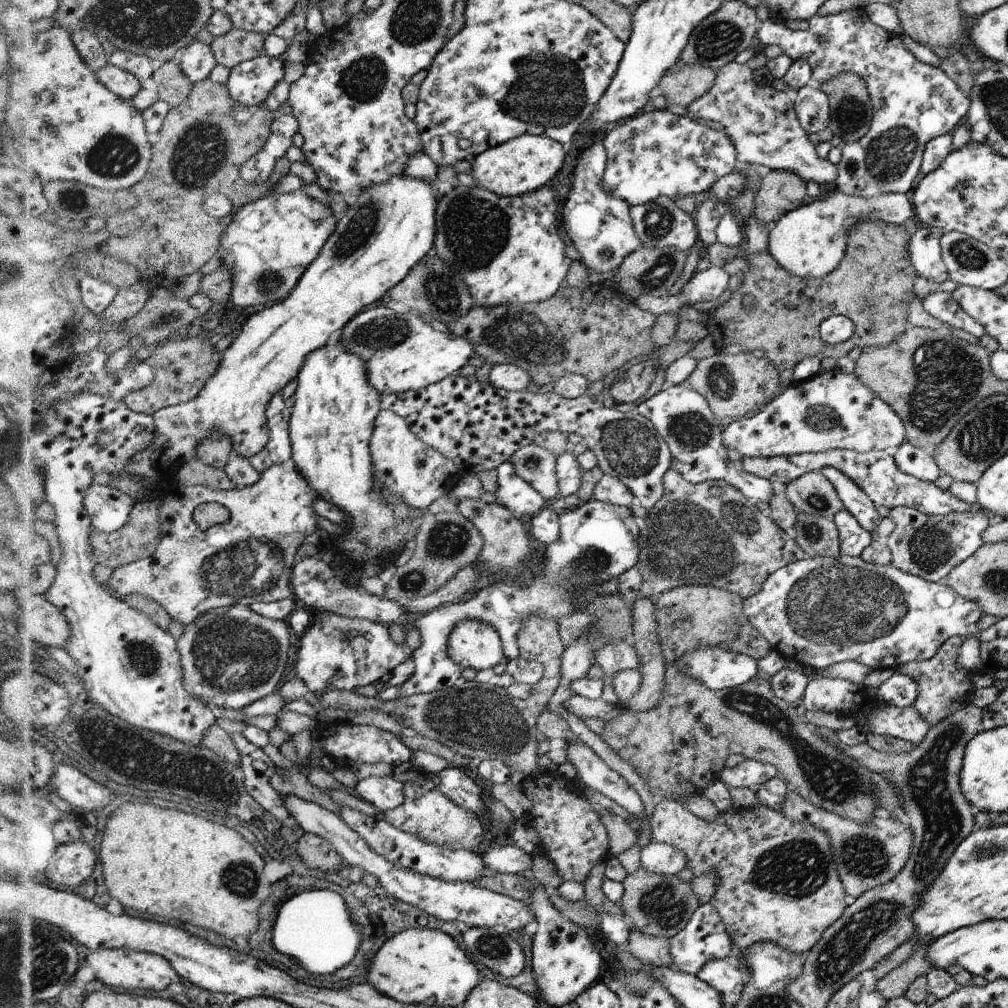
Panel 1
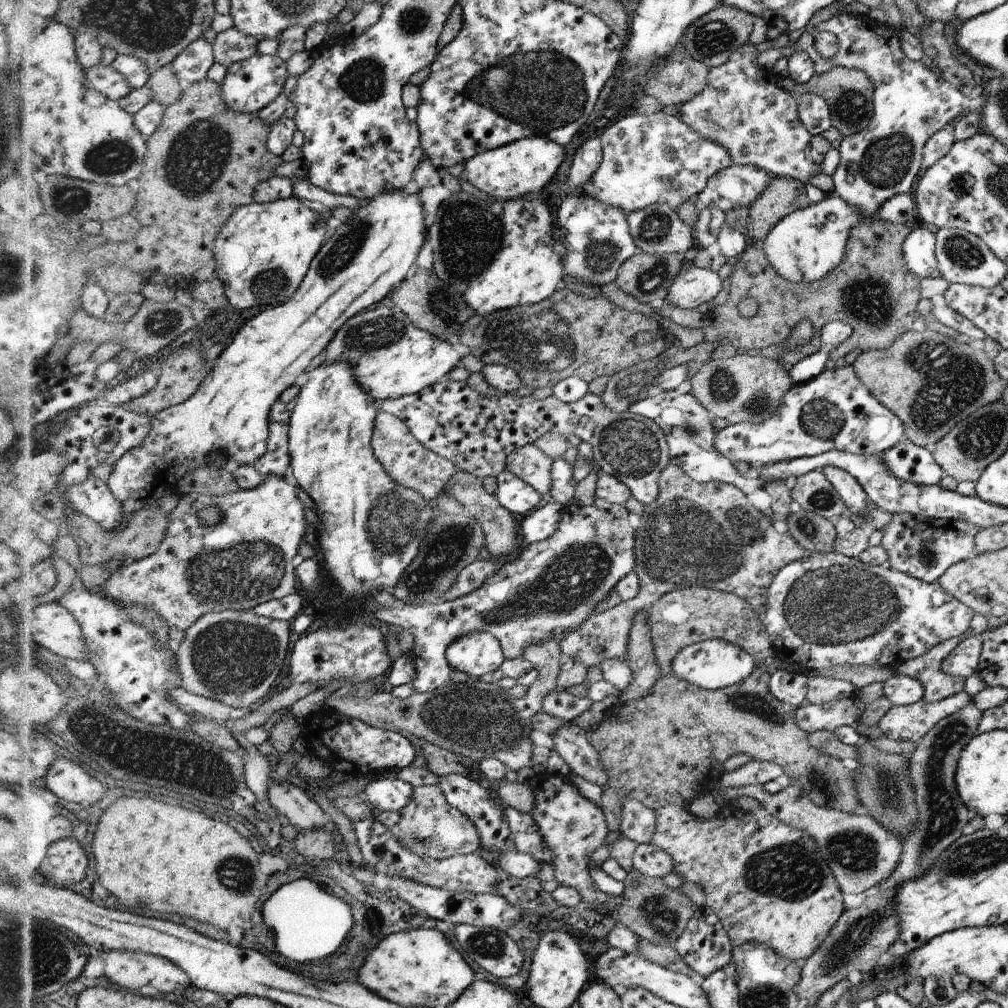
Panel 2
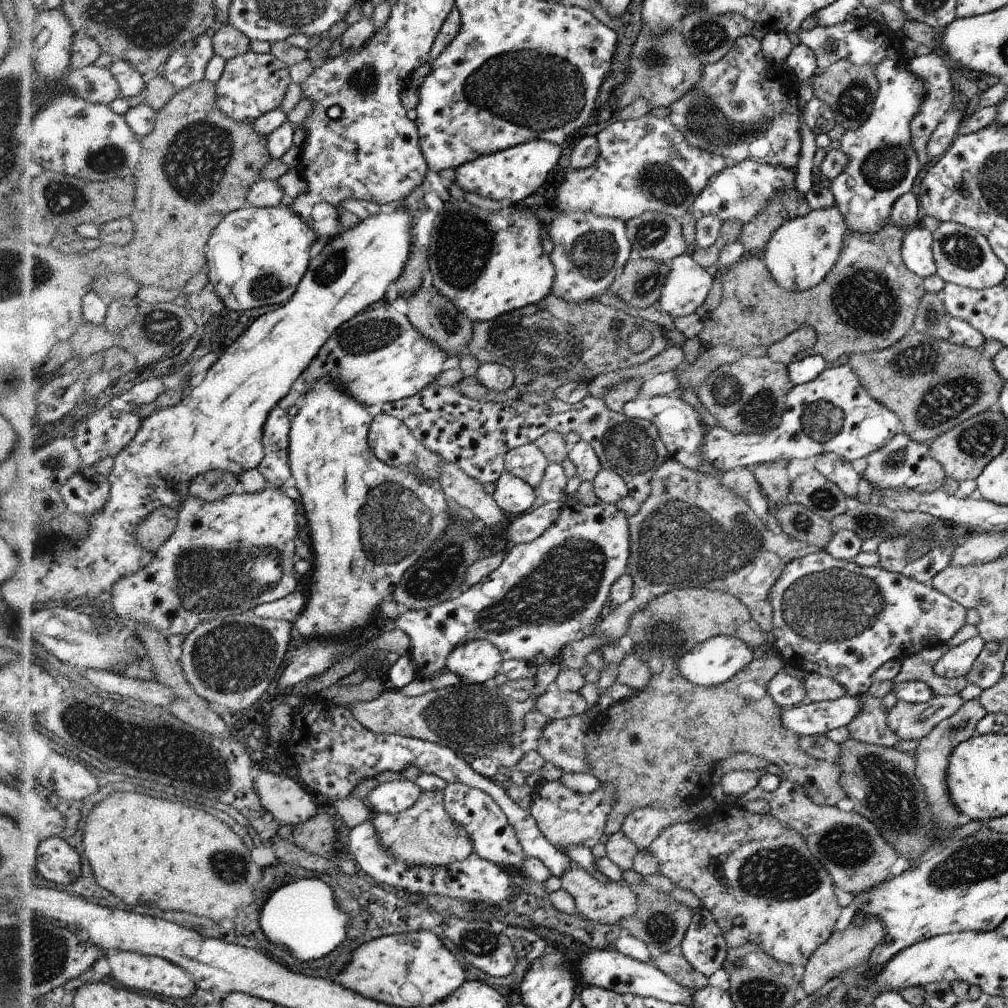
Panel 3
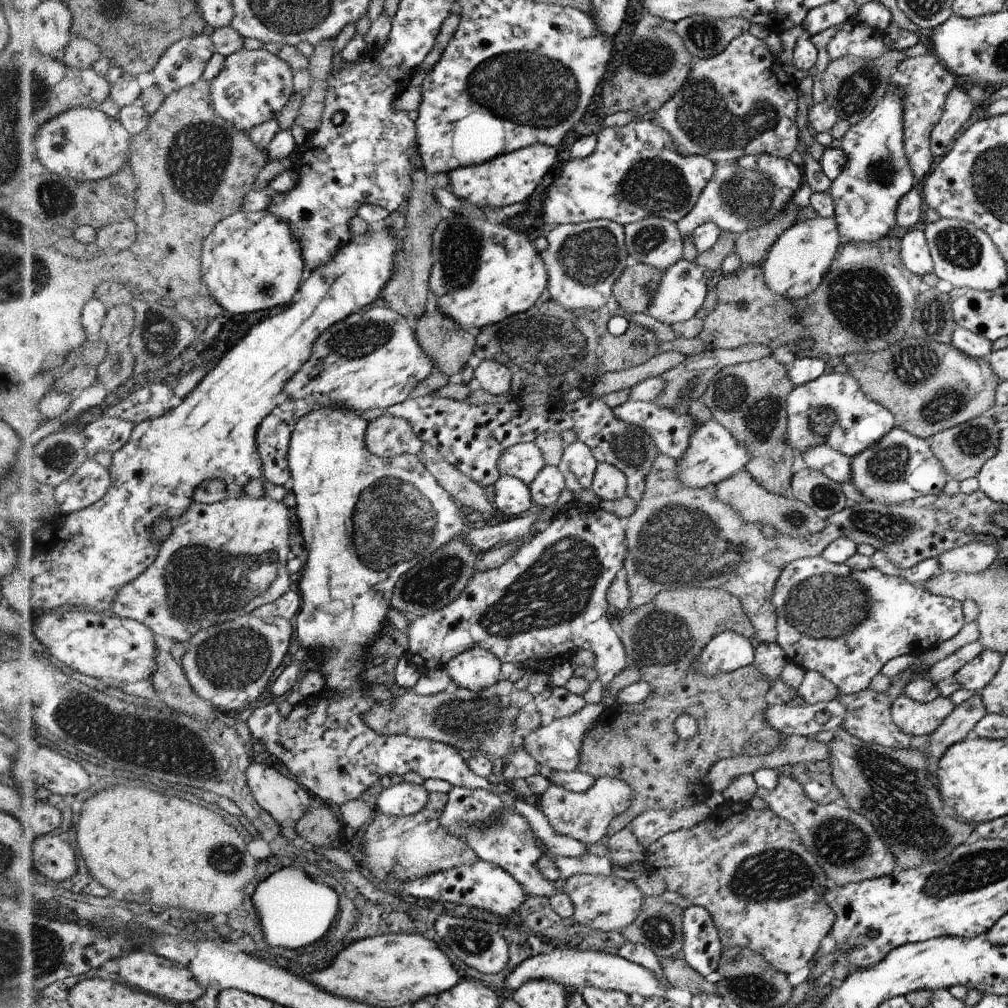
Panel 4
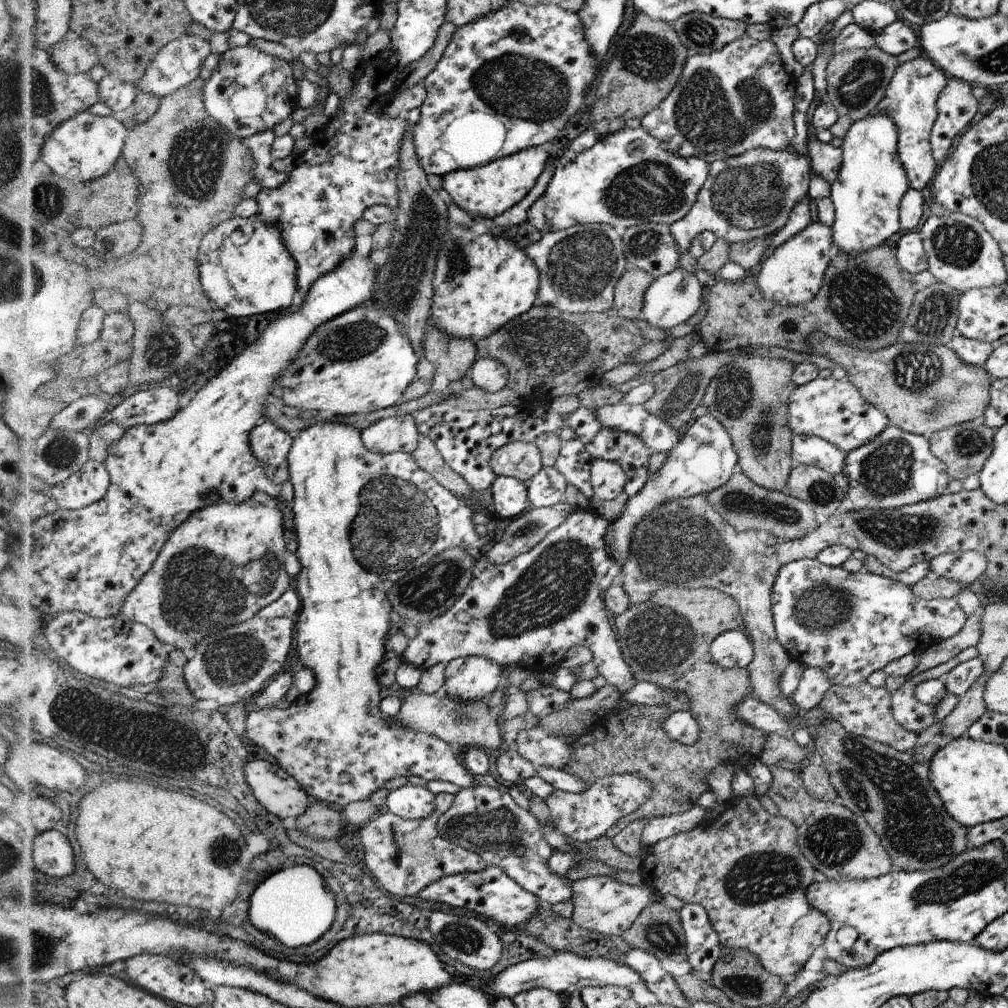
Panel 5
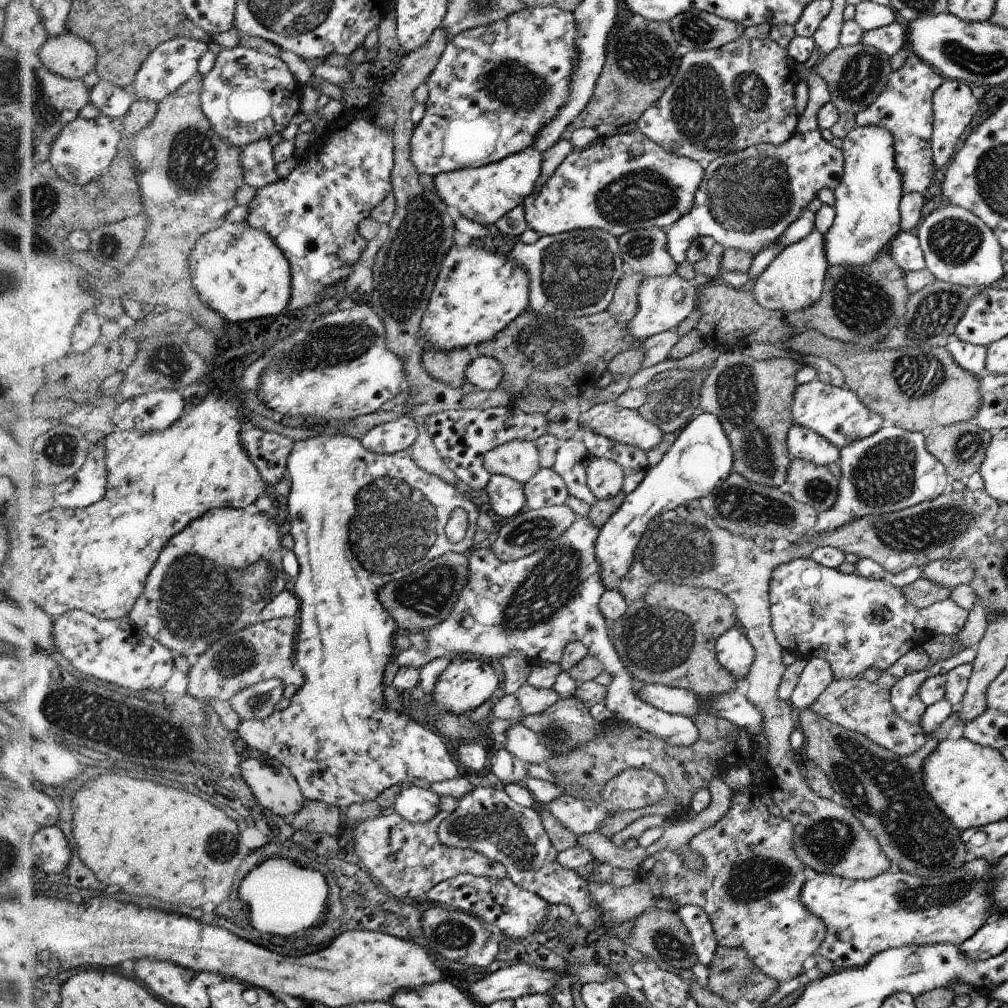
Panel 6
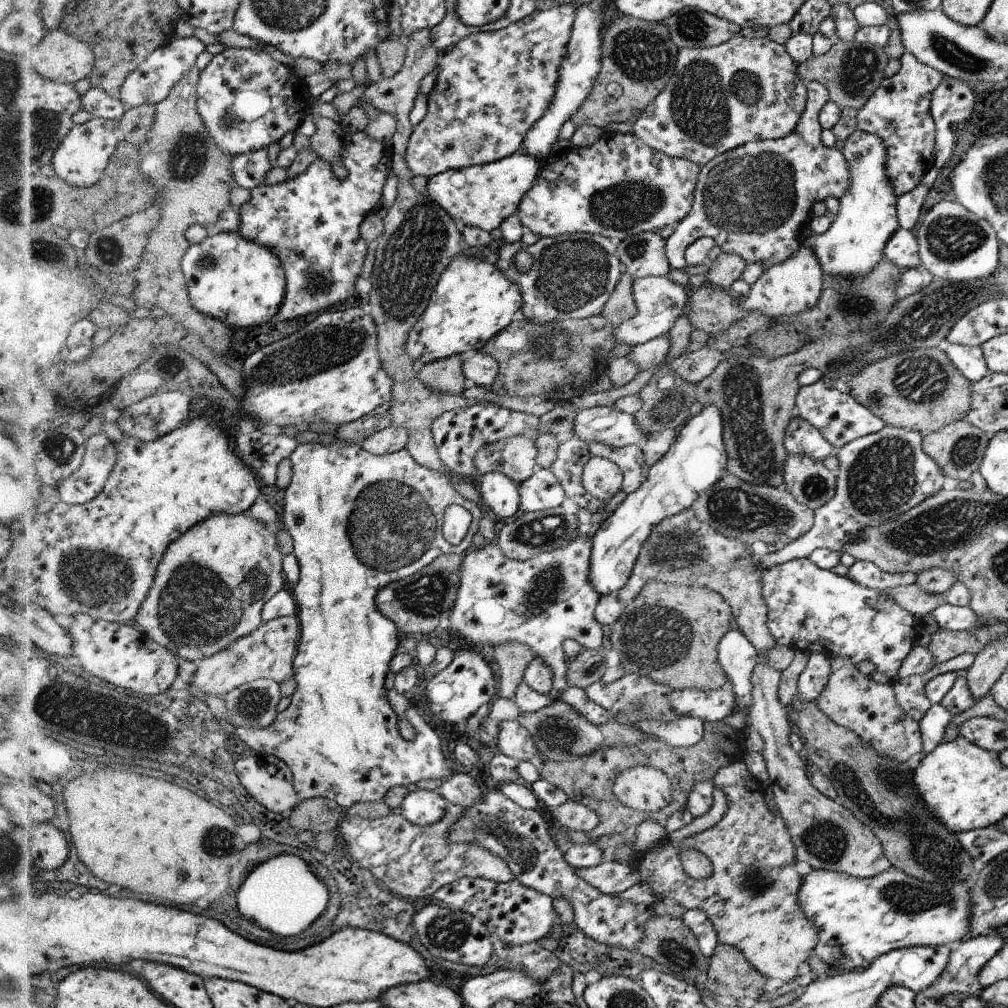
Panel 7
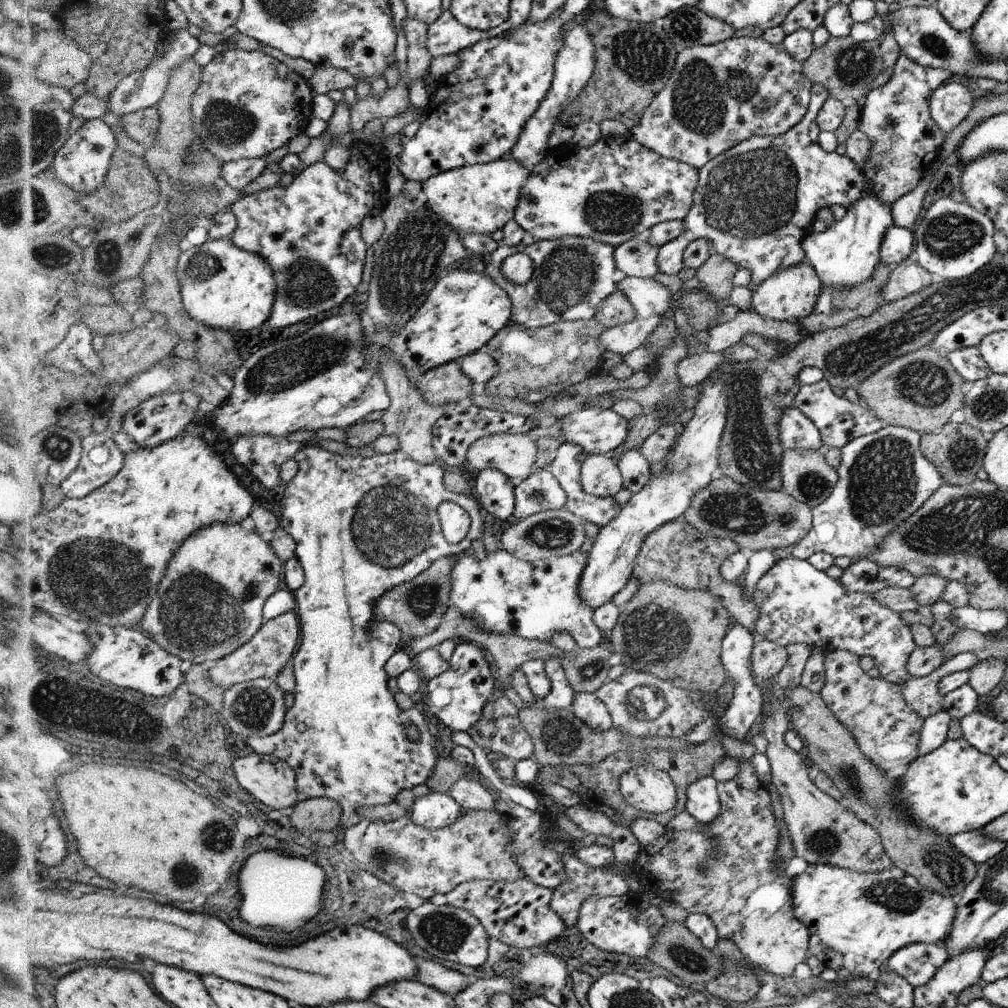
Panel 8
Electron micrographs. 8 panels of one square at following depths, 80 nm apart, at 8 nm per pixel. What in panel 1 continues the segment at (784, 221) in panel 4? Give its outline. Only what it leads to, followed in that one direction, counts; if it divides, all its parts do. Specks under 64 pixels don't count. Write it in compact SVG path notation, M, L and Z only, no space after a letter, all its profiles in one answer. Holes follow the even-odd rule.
M772 171L756 188L753 216L762 224L775 223L788 211L801 207L806 195L807 183L797 174Z

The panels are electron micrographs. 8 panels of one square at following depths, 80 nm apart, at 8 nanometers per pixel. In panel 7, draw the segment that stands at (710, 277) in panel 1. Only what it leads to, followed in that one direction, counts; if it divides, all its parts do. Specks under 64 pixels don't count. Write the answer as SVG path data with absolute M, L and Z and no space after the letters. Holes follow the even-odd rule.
M666 276L638 277L633 280L633 297L637 305L638 314L630 320L617 325L613 330L613 340L616 343L636 346L644 344L652 338L668 335L674 322L685 314L690 288L675 284Z

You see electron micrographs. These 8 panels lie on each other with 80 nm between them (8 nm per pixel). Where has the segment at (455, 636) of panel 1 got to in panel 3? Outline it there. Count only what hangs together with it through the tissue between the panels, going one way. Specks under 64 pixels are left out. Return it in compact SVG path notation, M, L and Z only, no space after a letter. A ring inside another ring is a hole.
M478 639L452 651L446 670L458 675L462 682L483 686L500 672L501 651L490 641Z

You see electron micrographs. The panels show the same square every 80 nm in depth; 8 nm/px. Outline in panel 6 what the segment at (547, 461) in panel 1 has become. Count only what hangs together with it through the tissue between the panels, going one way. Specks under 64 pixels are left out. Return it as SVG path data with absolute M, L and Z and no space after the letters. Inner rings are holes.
M516 439L493 448L484 458L490 474L506 475L523 485L540 470L540 450L533 441Z

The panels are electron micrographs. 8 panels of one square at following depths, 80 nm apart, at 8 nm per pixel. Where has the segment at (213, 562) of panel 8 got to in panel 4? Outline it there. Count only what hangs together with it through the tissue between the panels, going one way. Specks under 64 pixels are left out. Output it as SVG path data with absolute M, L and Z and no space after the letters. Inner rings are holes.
M250 495L240 498L229 497L225 501L213 505L196 501L190 507L190 510L179 520L178 526L174 528L172 535L166 540L164 546L162 546L162 554L158 557L157 562L142 574L140 578L137 578L133 583L130 583L121 590L121 595L118 597L117 603L113 608L114 614L147 624L158 638L165 643L178 641L182 644L191 642L201 630L206 630L246 615L252 615L256 609L280 599L288 589L295 587L292 584L290 574L286 570L288 554L290 554L288 536L290 536L288 508L280 501L270 500L269 496L262 498L251 497Z

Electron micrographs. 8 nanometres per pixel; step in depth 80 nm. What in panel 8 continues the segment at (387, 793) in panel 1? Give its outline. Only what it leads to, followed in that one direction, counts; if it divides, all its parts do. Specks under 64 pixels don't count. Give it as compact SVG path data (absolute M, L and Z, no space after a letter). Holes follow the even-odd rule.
M430 792L421 798L416 798L408 816L414 824L436 830L454 824L461 812L461 805L450 795Z

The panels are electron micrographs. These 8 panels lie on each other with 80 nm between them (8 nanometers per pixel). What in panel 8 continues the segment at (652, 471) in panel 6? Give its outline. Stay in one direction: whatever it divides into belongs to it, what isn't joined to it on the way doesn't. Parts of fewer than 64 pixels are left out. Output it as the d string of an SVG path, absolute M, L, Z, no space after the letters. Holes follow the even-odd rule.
M711 374L701 384L694 416L670 450L669 462L663 474L651 476L644 488L624 504L619 514L599 530L593 542L580 580L581 600L592 610L609 603L626 586L646 538L664 523L682 516L696 492L719 475L720 442L728 412L727 394L720 377Z

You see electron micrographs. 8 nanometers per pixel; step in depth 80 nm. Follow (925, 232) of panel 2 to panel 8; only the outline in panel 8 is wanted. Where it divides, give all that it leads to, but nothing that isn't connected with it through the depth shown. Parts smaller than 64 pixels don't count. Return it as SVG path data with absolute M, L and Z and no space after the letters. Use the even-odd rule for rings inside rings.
M892 226L881 244L880 258L883 264L891 267L900 264L914 255L915 238L907 228Z

